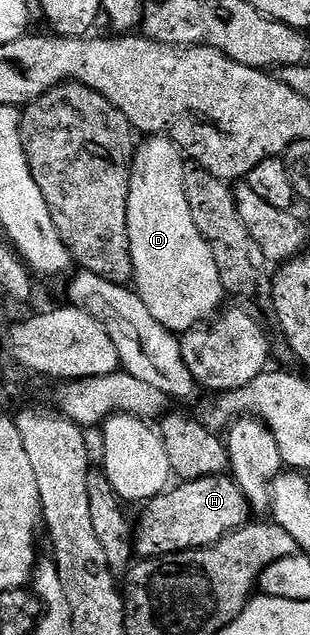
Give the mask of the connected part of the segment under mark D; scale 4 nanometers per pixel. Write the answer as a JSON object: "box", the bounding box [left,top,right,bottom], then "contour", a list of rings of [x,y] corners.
{"box":[127,135,225,335],"contour":[[[151,135],[146,138],[147,141],[138,146],[135,151],[135,161],[131,165],[131,182],[129,183],[129,199],[127,200],[127,226],[129,227],[129,251],[133,259],[133,278],[134,292],[139,294],[141,303],[145,303],[145,307],[149,307],[149,311],[153,314],[153,319],[157,319],[157,323],[161,323],[161,327],[165,327],[169,332],[182,335],[188,329],[192,329],[205,321],[210,321],[212,317],[220,312],[221,306],[224,304],[225,290],[223,280],[217,271],[217,259],[213,259],[213,251],[209,247],[207,240],[201,235],[201,231],[197,231],[197,223],[193,223],[193,211],[189,211],[189,198],[185,196],[185,171],[188,162],[185,160],[185,154],[179,146],[175,145],[162,135]]]}

